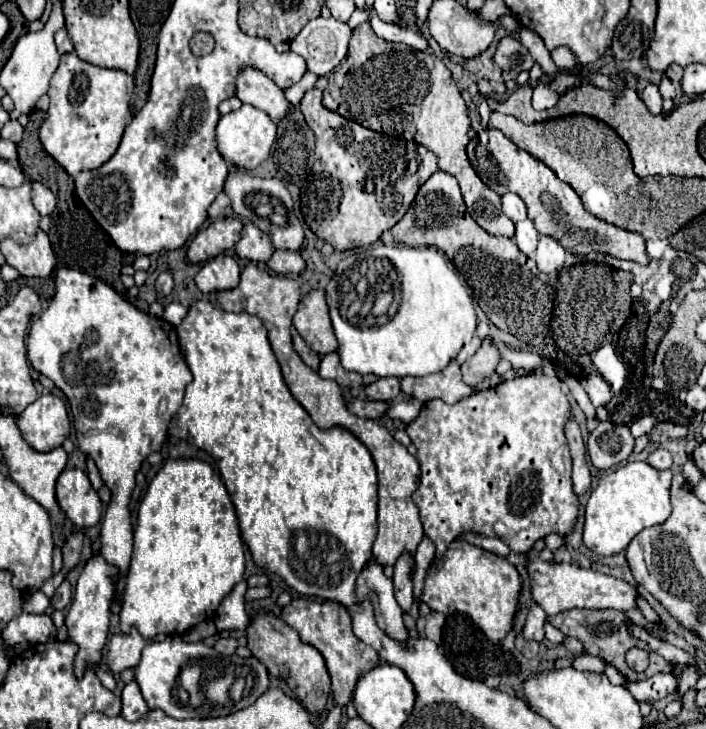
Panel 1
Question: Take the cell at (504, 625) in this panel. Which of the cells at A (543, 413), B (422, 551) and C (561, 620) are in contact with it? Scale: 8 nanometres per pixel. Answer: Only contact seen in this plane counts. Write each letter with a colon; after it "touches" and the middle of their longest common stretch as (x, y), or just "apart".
A: touches (447, 548)
B: touches (423, 580)
C: apart

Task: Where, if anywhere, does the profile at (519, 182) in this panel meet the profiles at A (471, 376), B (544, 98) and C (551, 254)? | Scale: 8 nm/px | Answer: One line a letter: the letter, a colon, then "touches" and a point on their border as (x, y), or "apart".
A: apart
B: apart
C: touches (555, 239)

